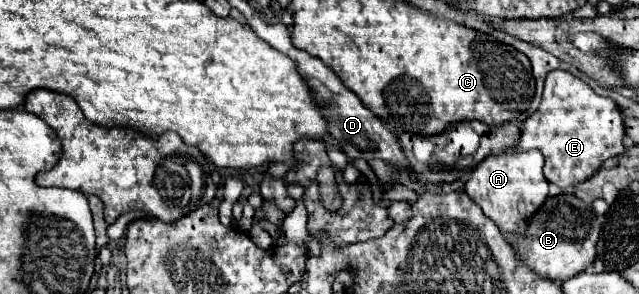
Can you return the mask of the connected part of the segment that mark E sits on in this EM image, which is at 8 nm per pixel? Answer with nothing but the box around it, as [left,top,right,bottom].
[516,71,622,189]

